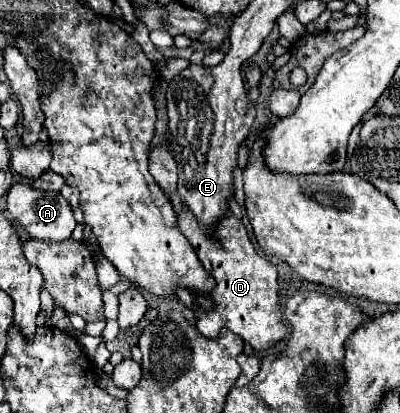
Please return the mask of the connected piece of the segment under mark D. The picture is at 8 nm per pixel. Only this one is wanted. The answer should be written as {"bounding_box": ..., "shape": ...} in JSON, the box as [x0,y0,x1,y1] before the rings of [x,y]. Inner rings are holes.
{"bounding_box":[178,209,288,351],"shape":[[[188,209],[178,215],[178,227],[182,235],[192,243],[204,269],[208,269],[208,273],[216,279],[216,287],[210,293],[216,309],[210,313],[196,313],[198,331],[208,339],[216,339],[220,329],[230,329],[246,343],[250,343],[254,351],[266,351],[282,341],[288,329],[284,325],[280,307],[278,271],[264,255],[258,255],[240,219],[236,219],[232,213],[224,217],[224,223],[216,227],[218,243],[208,241],[208,235],[204,235],[204,229],[200,227],[200,223],[196,223],[196,219],[192,219]]]}

